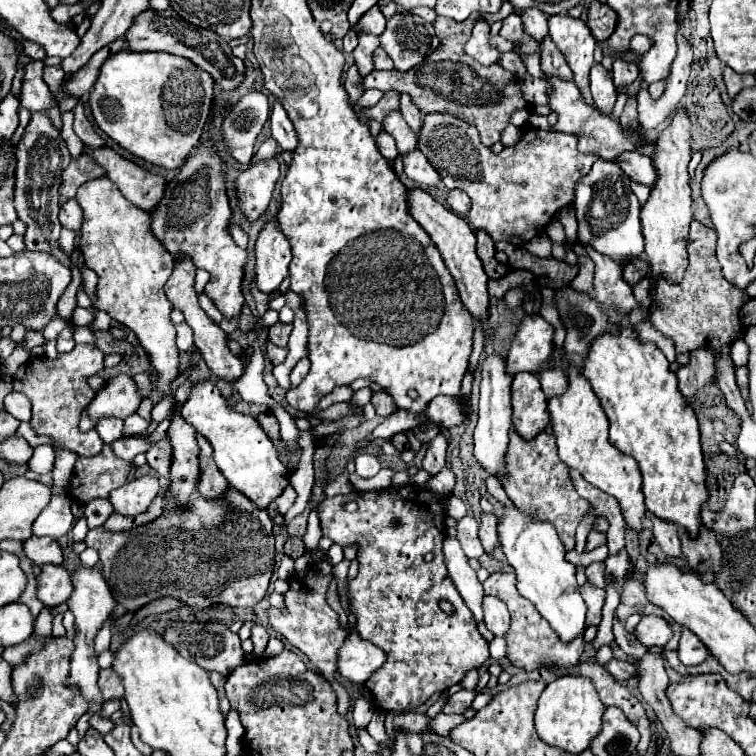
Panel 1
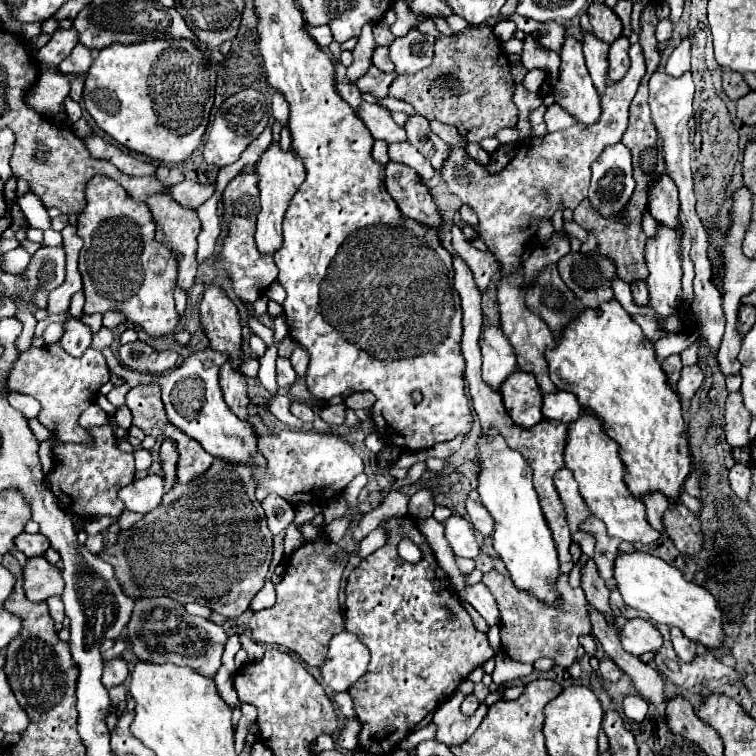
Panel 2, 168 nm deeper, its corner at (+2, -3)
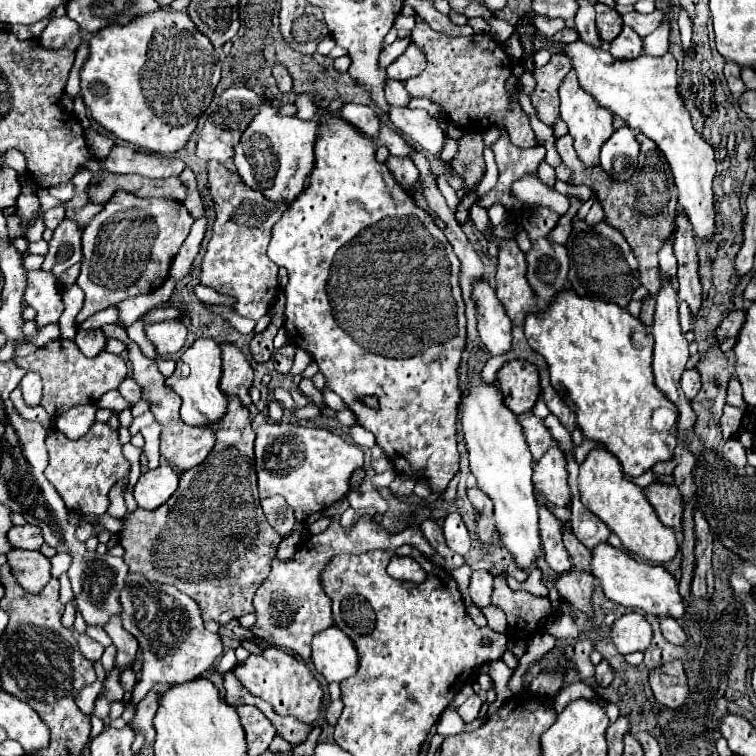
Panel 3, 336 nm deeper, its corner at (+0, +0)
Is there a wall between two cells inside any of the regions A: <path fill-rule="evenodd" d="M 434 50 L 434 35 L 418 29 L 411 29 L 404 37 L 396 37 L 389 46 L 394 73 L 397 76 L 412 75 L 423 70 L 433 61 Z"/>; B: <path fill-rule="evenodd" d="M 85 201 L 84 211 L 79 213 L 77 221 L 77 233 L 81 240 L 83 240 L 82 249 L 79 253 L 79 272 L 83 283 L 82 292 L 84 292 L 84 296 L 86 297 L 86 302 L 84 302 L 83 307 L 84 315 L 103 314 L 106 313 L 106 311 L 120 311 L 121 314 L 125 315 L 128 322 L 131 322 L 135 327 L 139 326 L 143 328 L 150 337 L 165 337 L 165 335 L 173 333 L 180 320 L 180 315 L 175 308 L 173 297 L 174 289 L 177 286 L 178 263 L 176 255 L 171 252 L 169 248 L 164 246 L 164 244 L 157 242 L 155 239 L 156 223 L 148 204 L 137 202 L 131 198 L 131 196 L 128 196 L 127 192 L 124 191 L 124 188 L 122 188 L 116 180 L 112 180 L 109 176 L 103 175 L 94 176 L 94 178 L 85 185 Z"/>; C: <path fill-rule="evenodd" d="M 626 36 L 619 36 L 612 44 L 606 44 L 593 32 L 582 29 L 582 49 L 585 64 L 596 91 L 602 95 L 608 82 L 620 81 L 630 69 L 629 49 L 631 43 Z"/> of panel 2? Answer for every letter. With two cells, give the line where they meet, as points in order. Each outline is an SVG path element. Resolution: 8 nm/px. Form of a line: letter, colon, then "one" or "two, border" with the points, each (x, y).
A: one
B: one
C: two, border (609, 44), (607, 53), (608, 81)

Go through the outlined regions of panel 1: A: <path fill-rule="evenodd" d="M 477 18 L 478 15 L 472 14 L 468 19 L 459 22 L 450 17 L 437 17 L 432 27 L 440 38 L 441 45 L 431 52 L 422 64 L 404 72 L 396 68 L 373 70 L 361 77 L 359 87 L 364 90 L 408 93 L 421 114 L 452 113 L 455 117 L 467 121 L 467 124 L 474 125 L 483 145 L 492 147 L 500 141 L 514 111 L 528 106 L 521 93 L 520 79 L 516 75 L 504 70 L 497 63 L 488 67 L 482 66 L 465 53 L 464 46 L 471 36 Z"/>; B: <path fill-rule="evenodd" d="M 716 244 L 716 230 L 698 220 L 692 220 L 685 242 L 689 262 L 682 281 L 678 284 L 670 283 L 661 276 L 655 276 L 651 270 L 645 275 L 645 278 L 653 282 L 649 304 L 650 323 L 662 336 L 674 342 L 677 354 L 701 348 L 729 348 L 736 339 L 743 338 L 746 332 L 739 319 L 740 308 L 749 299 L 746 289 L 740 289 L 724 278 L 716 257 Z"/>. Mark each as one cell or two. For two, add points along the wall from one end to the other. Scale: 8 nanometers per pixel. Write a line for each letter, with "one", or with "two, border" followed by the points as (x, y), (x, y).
A: one
B: one

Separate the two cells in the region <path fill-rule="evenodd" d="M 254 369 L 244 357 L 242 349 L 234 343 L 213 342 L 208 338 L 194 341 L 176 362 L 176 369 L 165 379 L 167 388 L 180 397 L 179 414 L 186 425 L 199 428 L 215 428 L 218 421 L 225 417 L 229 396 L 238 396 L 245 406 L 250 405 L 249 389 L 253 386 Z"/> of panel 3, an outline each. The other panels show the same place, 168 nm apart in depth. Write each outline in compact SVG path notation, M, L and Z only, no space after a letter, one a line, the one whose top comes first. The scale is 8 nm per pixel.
M202 338L194 341L194 344L182 353L182 357L176 362L176 369L170 377L165 379L167 388L172 389L180 397L179 414L181 421L186 422L186 425L214 429L218 426L218 421L225 417L229 396L224 393L220 385L221 369L222 358L219 344L208 338Z
M220 343L222 369L220 385L227 396L238 396L245 406L250 405L249 389L253 386L254 369L234 343Z

